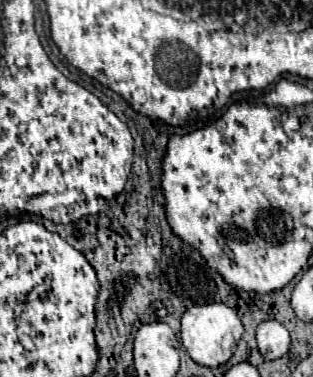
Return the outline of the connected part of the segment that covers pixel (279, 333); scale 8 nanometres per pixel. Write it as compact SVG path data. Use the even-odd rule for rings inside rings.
M265 320L257 326L257 346L263 358L277 360L289 350L289 332L277 320Z

